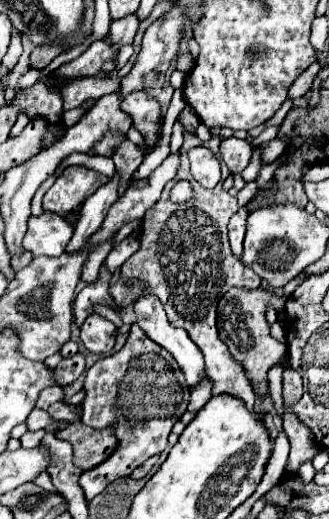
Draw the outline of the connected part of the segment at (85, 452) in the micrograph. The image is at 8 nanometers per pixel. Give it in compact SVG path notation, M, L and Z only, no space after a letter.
M81 420L62 431L56 431L56 437L72 443L74 465L78 465L82 471L94 469L100 463L104 463L118 445L112 427L93 429L82 425Z

